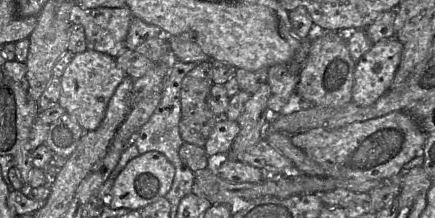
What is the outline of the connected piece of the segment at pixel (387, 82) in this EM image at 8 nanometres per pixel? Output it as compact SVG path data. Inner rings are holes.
M395 37L380 40L372 45L356 62L352 102L358 106L369 106L390 88L403 49L403 44Z

